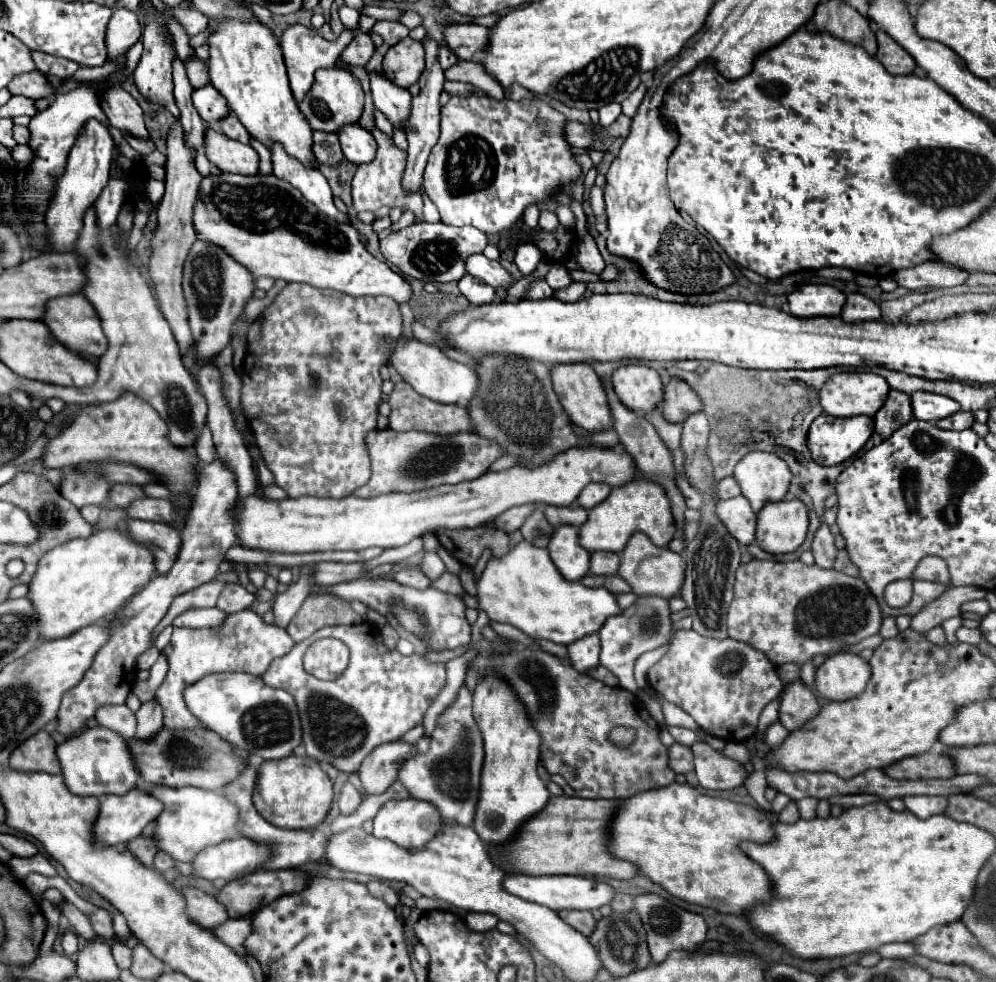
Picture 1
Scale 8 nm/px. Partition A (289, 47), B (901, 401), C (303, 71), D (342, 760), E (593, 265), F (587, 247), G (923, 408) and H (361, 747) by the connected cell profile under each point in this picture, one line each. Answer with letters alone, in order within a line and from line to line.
A C
B
D H
E F
G

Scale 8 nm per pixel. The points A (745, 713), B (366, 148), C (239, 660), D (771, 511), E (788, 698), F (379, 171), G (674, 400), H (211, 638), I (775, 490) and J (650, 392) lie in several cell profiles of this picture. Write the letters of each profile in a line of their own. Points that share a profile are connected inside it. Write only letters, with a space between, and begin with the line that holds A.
A
B
C H
D
E
F
G
I
J

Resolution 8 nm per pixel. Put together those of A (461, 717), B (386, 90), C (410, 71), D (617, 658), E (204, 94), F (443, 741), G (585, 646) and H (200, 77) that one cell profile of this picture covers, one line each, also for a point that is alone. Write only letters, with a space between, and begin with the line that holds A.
A F
B
C
D
E
G
H

